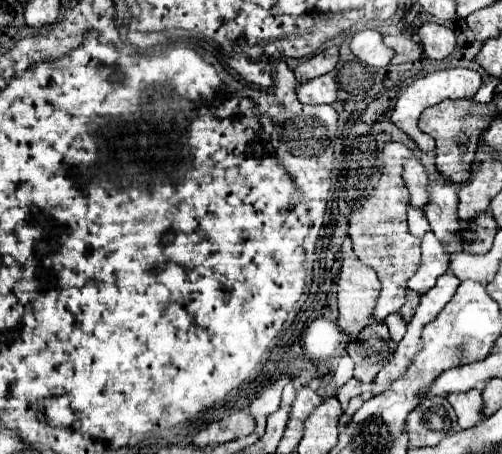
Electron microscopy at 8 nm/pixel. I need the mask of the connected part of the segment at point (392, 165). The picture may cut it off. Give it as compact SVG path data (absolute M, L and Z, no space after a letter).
M402 143L386 145L382 177L378 179L378 185L372 189L372 193L352 211L350 225L348 225L348 235L352 237L356 255L376 271L382 283L380 297L376 301L374 315L372 315L376 323L384 321L390 313L396 313L404 305L406 281L420 267L420 239L412 237L408 229L396 231L396 217L406 217L406 203L410 203L408 189L400 181L400 165L402 165L402 159L408 155L412 155L412 151L406 149Z

